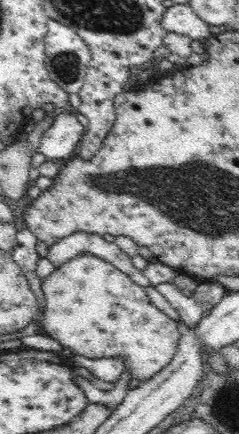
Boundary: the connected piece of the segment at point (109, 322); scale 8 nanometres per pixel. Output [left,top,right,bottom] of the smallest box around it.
[41,254,178,379]

